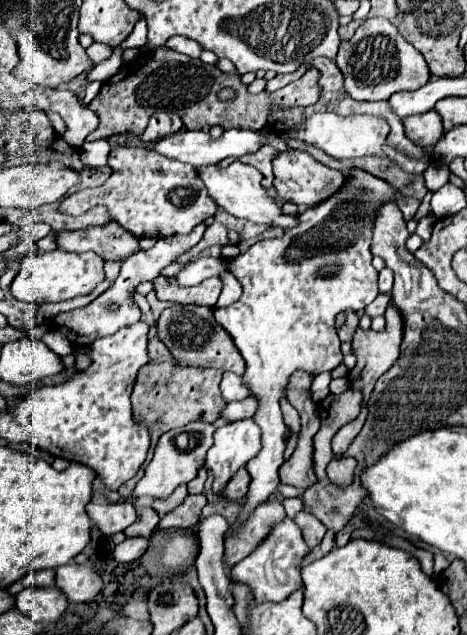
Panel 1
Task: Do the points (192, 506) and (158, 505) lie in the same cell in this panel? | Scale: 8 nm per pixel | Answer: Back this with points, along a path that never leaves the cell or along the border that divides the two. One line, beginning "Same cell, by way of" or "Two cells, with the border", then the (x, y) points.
Two cells, with the border (160, 518), (174, 510), (174, 508), (177, 508), (184, 501), (184, 498), (189, 495)

